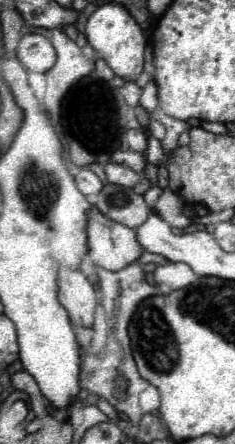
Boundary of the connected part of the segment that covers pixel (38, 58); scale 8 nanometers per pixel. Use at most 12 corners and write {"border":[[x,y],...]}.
{"border":[[26,34],[16,48],[32,72],[46,72],[56,50],[42,34]]}

